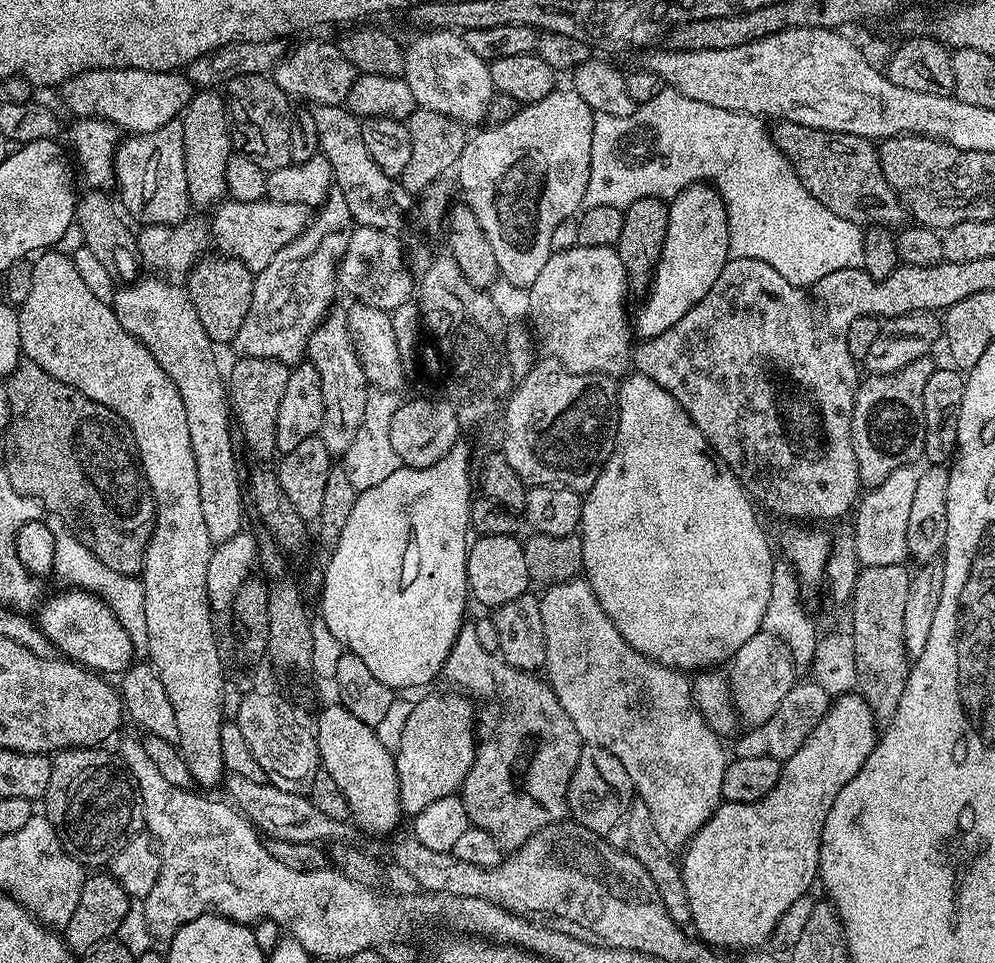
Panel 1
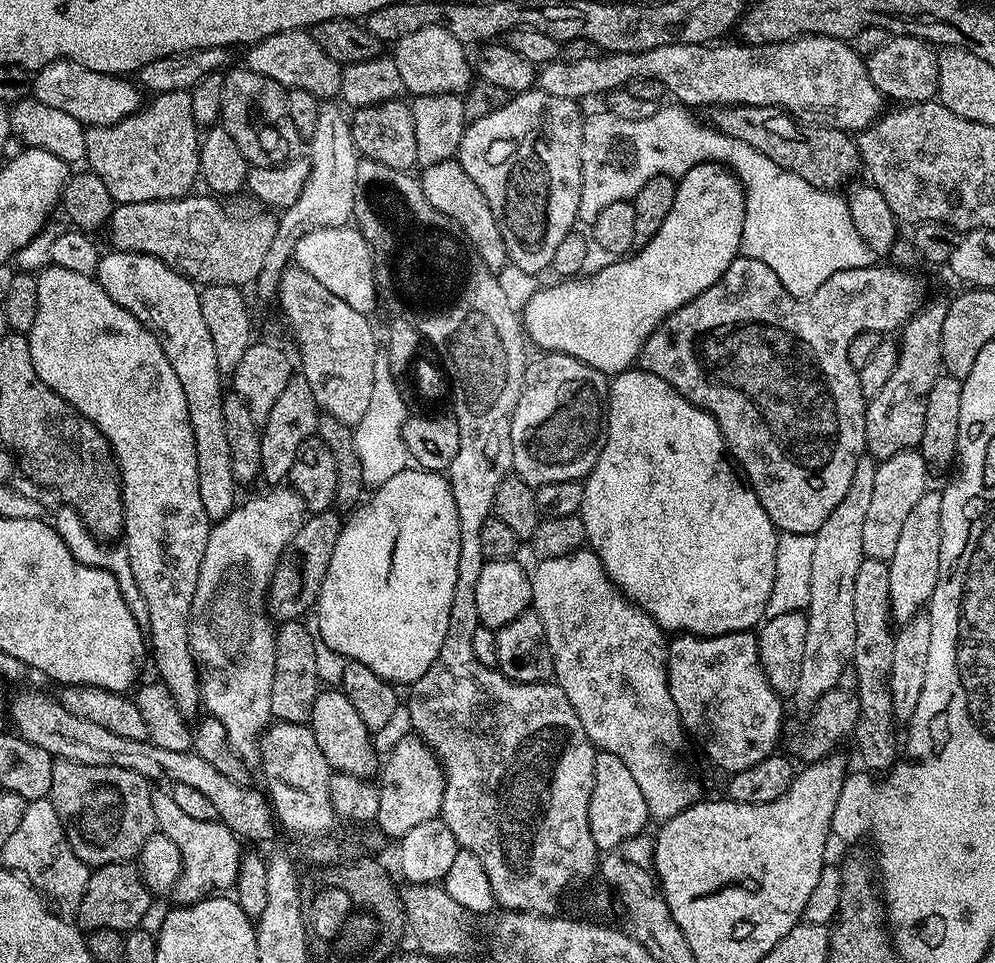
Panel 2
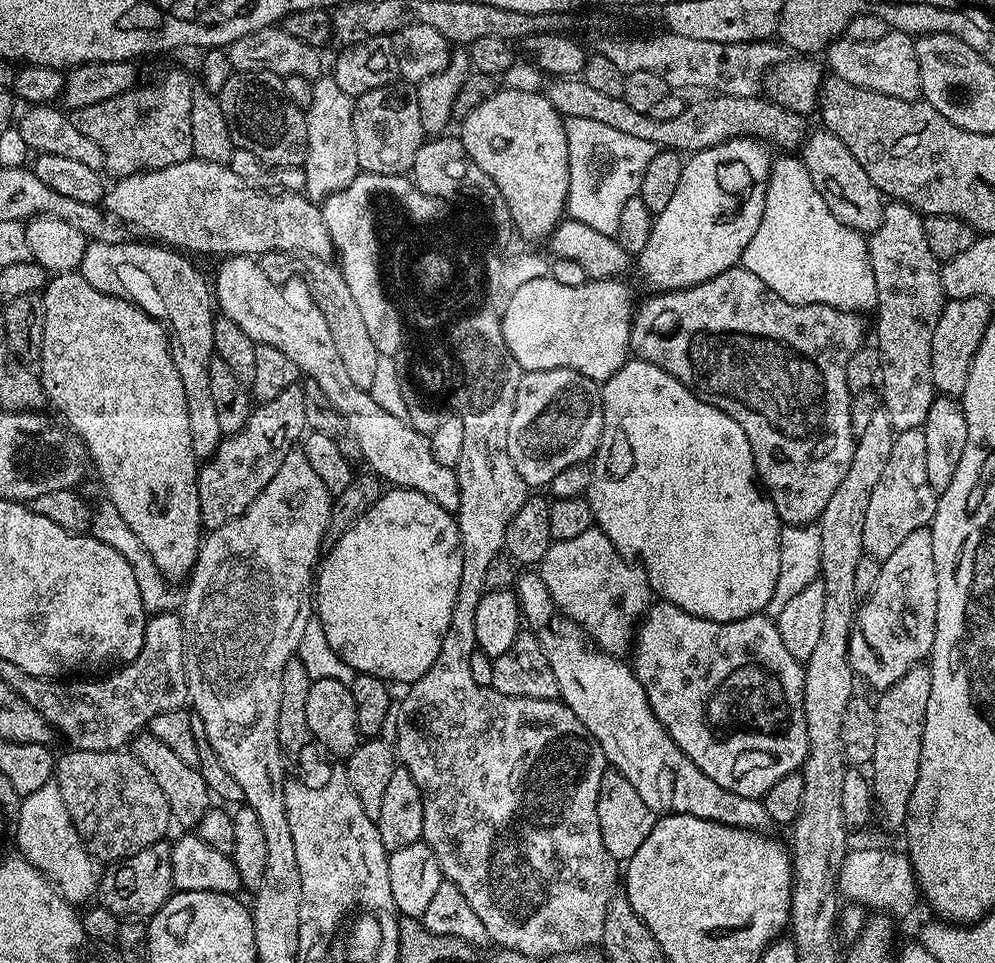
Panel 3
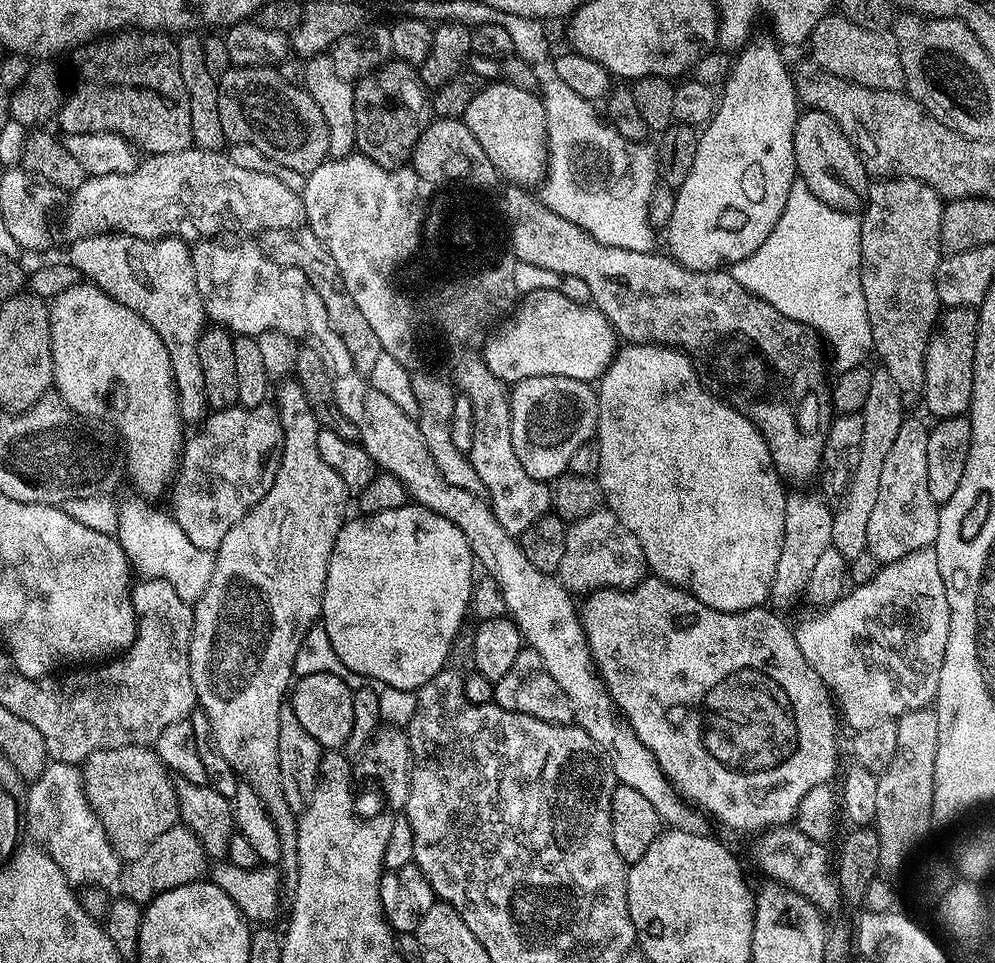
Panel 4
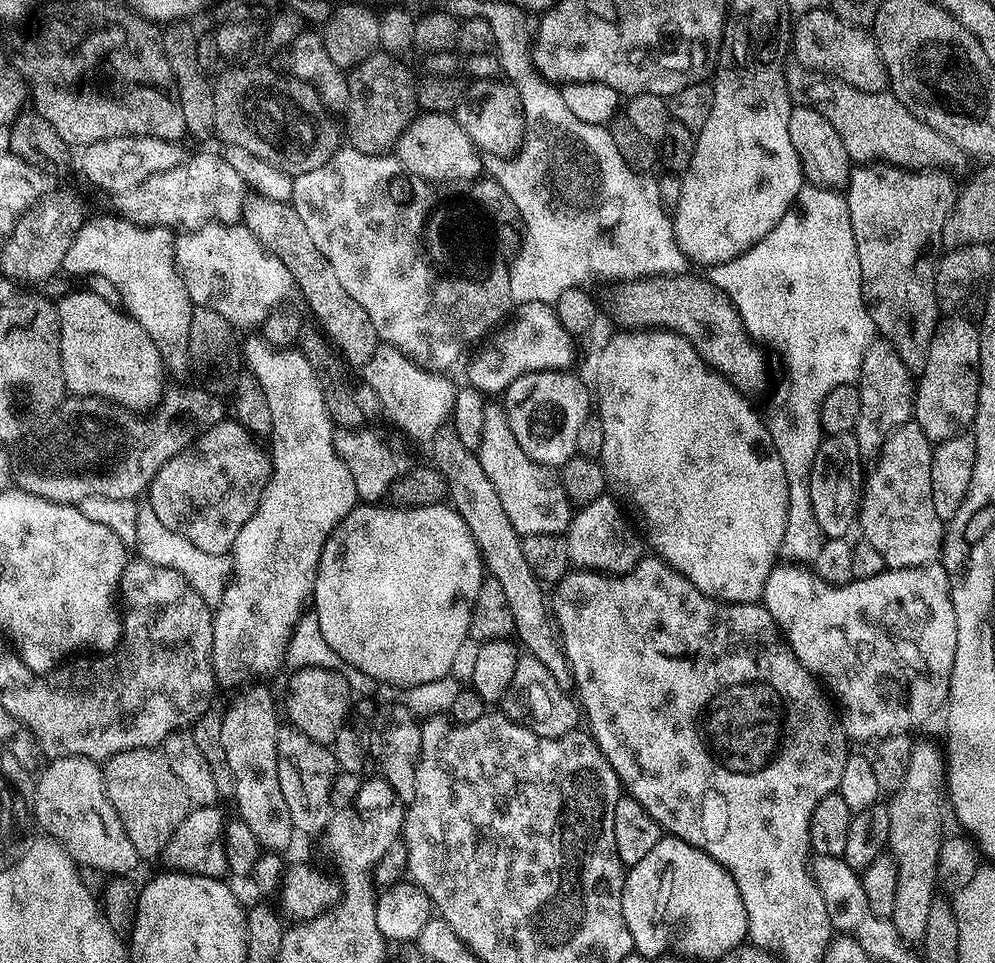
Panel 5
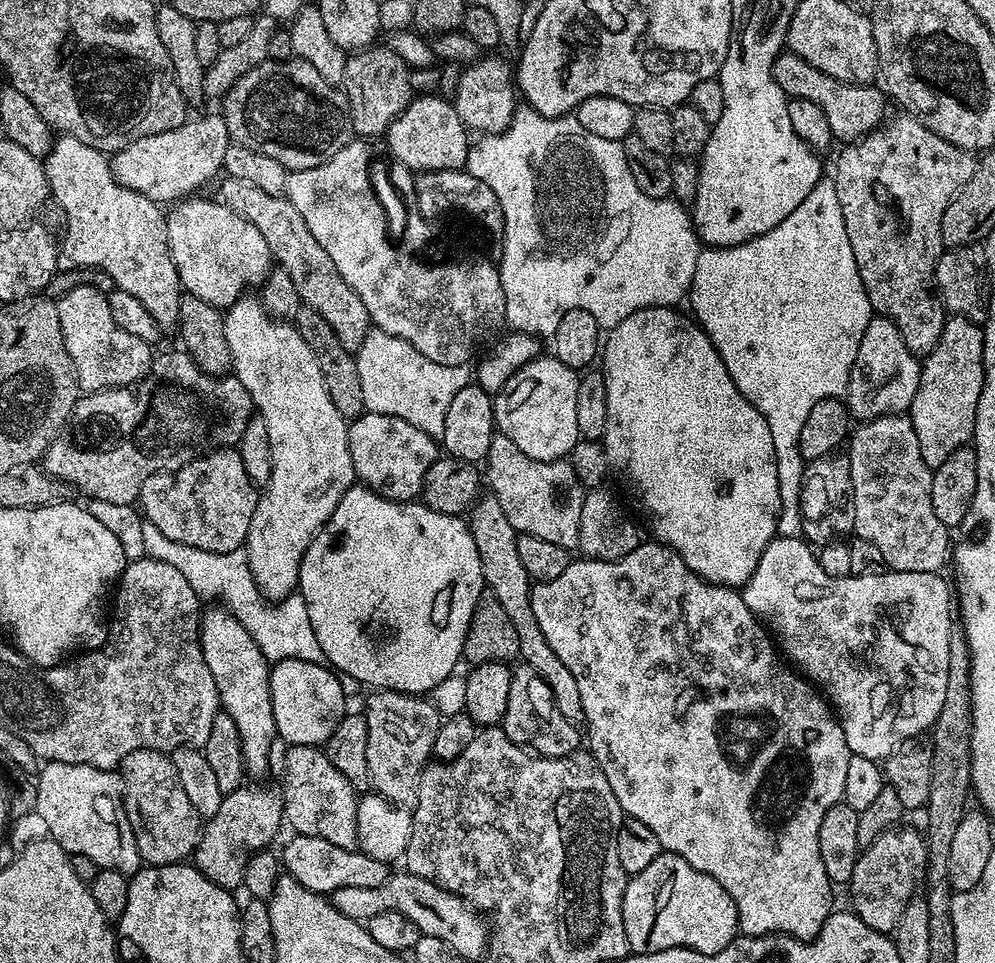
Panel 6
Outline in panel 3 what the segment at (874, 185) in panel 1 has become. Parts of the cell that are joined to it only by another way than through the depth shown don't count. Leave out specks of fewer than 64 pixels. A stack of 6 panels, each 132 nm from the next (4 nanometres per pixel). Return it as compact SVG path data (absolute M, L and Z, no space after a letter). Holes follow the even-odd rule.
M556 78L547 85L548 101L565 118L590 118L593 122L602 122L613 130L622 130L633 138L646 138L660 150L671 150L681 154L701 152L732 140L735 136L751 136L776 150L796 150L803 145L810 128L804 125L805 117L798 112L783 108L771 98L755 94L752 96L728 96L712 94L709 100L696 100L685 103L678 118L659 120L647 112L630 110L623 96L610 98L586 86L583 78ZM552 84L552 85L551 85ZM762 96L762 97L761 97ZM764 99L764 100L763 100ZM773 144L773 145L772 145ZM776 147L776 148L775 148Z

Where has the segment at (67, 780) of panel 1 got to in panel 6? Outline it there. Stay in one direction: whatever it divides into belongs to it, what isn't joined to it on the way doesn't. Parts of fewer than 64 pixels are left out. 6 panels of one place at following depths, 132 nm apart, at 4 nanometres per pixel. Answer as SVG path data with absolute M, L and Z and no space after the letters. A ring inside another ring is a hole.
M149 748L134 750L134 754L126 754L118 771L124 784L124 809L134 830L141 861L148 866L187 861L200 840L202 817L182 791L171 755Z

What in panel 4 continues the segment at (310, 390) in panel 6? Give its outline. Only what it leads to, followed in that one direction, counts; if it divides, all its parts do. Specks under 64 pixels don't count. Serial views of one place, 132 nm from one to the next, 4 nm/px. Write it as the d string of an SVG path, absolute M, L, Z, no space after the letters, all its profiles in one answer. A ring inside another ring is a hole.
M289 378L275 389L274 403L284 431L284 445L282 446L282 462L278 466L278 474L274 478L274 486L266 490L266 494L247 512L237 524L230 529L230 534L222 538L222 546L218 546L214 553L212 562L212 573L210 574L206 590L194 602L192 610L192 637L188 647L188 661L190 662L190 678L194 682L196 691L196 702L199 711L204 713L208 719L208 731L212 737L214 747L226 762L236 771L237 776L247 787L258 794L258 798L264 803L264 809L268 812L274 824L274 830L278 832L280 843L280 862L278 871L281 877L294 878L298 874L298 830L296 829L297 813L290 810L290 802L286 802L286 794L282 794L282 778L278 770L278 718L280 717L280 706L285 703L290 692L290 685L294 680L294 658L298 658L298 650L311 630L313 624L321 619L324 611L324 587L326 586L326 574L328 573L328 556L332 553L334 542L338 538L338 530L343 526L348 508L350 493L348 487L322 462L318 454L318 434L321 430L321 423L316 419L314 410L306 398L302 386L297 384L295 379Z

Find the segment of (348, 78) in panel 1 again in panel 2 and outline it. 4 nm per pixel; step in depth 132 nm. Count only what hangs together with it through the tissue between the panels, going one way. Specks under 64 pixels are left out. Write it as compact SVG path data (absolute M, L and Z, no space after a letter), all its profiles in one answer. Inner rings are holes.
M297 30L270 34L264 40L256 41L247 52L247 67L253 68L258 74L266 74L266 78L278 82L285 90L297 88L310 90L310 94L321 98L339 97L342 82L341 61L330 58L330 54L322 50L311 31Z

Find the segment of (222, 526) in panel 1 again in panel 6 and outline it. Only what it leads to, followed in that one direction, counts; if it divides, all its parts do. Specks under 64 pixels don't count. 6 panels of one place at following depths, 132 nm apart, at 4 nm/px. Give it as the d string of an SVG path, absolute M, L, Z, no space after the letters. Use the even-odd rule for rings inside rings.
M61 135L59 139L52 145L52 149L48 151L46 159L43 161L44 173L48 179L48 191L51 199L56 199L58 207L64 211L64 240L62 236L62 243L58 248L58 260L65 269L69 268L82 268L90 267L97 268L100 271L105 271L106 274L113 279L115 287L122 291L126 291L127 294L132 294L138 301L142 302L142 306L146 308L153 315L154 322L160 325L161 329L168 330L168 327L179 325L180 322L180 298L182 295L182 289L180 286L180 279L178 278L178 270L174 266L172 261L172 255L170 254L170 246L168 245L168 222L165 213L160 213L161 205L157 201L146 198L142 194L138 194L134 190L130 190L126 186L122 186L116 182L114 174L112 173L112 165L109 157L103 152L94 150L90 146L86 146L82 142L78 142L78 138L73 136Z

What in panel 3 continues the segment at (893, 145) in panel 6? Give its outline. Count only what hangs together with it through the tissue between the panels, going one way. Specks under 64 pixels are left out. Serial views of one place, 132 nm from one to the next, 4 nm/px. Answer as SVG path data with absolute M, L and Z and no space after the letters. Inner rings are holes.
M900 200L885 203L882 214L882 226L867 237L870 266L874 270L876 283L876 340L874 347L880 355L879 387L882 391L882 406L890 414L890 422L897 432L911 428L923 428L926 414L930 414L932 401L938 393L934 386L934 374L930 374L930 342L934 342L934 326L946 303L942 278L940 277L941 261L930 250L926 242L924 217L910 205Z

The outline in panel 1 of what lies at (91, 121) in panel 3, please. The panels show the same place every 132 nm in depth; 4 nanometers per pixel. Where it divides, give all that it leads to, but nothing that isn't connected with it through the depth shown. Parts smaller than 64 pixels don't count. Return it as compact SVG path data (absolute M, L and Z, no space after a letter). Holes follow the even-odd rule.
M174 119L149 133L135 133L121 139L116 149L116 180L120 184L118 200L123 211L140 220L141 225L185 223L189 219L190 201L180 120Z

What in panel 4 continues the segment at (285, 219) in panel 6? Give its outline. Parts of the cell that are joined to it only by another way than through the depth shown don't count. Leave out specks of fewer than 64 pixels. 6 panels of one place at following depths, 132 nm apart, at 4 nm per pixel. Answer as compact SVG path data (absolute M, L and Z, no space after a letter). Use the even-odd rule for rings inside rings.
M287 228L286 230L265 230L265 232L259 233L258 243L267 260L303 270L308 283L316 291L318 298L322 298L322 302L326 306L326 318L330 322L330 326L336 331L338 338L342 338L342 342L346 342L346 350L352 359L353 369L361 374L374 370L381 354L378 338L375 337L374 330L366 323L362 310L358 310L358 306L354 306L350 294L341 284L334 262L328 251L320 244L319 238L307 230Z

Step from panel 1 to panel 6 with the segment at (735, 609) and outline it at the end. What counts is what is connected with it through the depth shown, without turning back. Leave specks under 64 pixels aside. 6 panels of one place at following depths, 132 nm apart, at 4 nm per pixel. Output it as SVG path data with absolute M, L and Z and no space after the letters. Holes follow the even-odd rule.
M669 306L666 308L643 308L634 314L630 314L630 318L622 318L622 322L618 322L618 326L614 326L607 333L606 339L602 344L602 360L604 356L604 365L602 371L604 374L604 381L606 382L606 406L608 407L608 425L604 431L604 453L608 459L608 467L613 473L620 472L620 476L626 483L632 487L632 492L636 495L638 503L644 507L644 512L648 515L648 524L652 527L652 532L659 543L665 544L666 547L672 548L682 558L682 562L686 562L686 566L690 566L690 570L694 574L698 574L710 584L721 584L724 588L734 588L737 590L743 589L747 580L754 574L754 570L758 566L758 558L762 558L762 554L766 550L766 546L777 535L776 527L778 526L778 518L780 517L780 495L778 494L778 466L774 458L774 438L770 438L770 426L766 426L766 418L762 418L762 414L758 414L756 409L750 401L747 400L738 390L738 386L734 384L734 380L730 376L729 370L726 368L726 363L723 362L719 356L718 350L712 345L711 338L702 329L695 319L683 316L682 313L676 312L675 307Z

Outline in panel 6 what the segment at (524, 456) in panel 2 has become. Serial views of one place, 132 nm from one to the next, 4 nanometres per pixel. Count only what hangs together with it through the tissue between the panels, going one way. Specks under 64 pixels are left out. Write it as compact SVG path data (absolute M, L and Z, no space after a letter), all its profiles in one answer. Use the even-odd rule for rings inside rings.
M541 354L522 366L494 396L499 435L510 438L522 454L535 460L564 460L582 438L578 430L579 381L577 369L558 362L551 354Z

